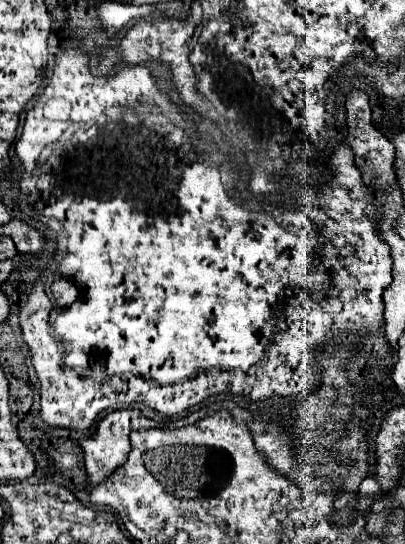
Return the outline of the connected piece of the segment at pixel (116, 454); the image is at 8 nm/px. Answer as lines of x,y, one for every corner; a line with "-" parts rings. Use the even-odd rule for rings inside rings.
127,408
127,410
113,410
109,412
95,428
95,432
89,436
89,438
81,438
77,440
81,450
83,450
83,456
85,456
85,466
87,466
87,474
91,478
93,484
99,484
103,482
107,476
111,476
111,472
121,464
125,462
131,446
129,446
129,432
131,430
149,430
149,428
157,428
159,426
159,420
153,420
153,418
147,418
141,410
135,410
135,408

